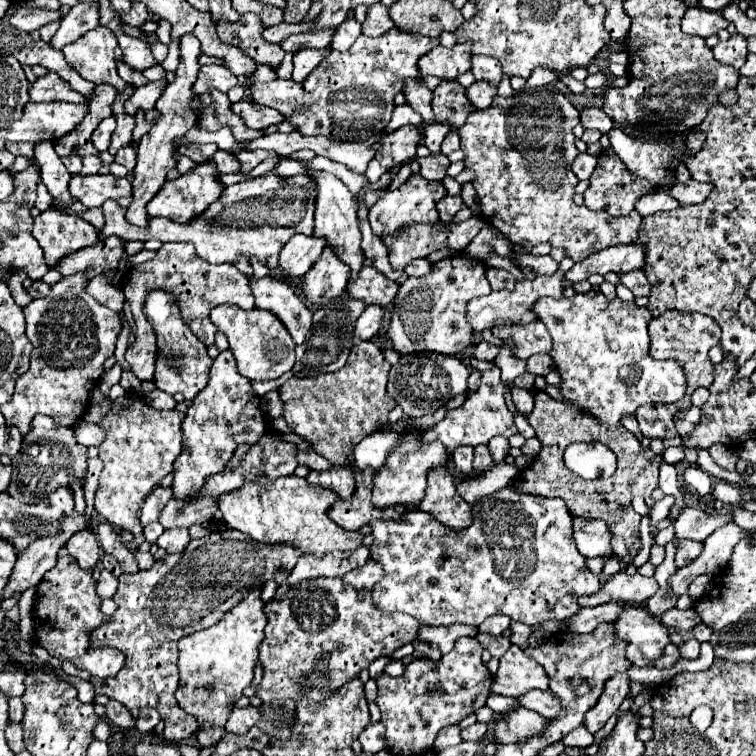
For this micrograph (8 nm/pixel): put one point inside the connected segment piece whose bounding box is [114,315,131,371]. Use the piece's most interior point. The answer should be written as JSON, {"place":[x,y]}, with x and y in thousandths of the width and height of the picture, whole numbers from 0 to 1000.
{"place":[161,452]}

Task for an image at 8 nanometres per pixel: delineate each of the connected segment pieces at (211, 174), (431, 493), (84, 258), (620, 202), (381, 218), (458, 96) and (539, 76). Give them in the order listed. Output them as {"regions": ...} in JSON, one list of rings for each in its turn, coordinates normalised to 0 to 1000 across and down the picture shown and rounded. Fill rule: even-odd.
{"regions":[[[[272,214],[272,217],[265,217],[259,220],[254,228],[243,230],[243,233],[235,233],[233,238],[222,238],[212,254],[196,267],[193,278],[198,283],[198,288],[206,288],[206,286],[217,286],[217,288],[225,288],[230,294],[238,294],[238,296],[246,296],[246,294],[254,294],[259,291],[283,265],[291,262],[294,257],[294,246],[288,241],[288,225],[280,214]]],[[[577,619],[566,627],[563,656],[553,672],[571,680],[595,701],[614,701],[624,693],[624,675],[606,656],[603,635],[590,619]]],[[[138,315],[127,325],[116,325],[111,331],[103,331],[101,336],[93,336],[79,347],[79,352],[71,352],[82,365],[95,365],[101,360],[116,362],[116,370],[135,362],[140,354],[153,354],[156,344],[161,341],[164,328],[159,315]]],[[[804,196],[794,204],[791,220],[779,239],[780,246],[771,257],[772,271],[786,279],[800,278],[812,286],[833,283],[839,278],[841,262],[847,262],[849,257],[857,257],[857,254],[862,257],[868,249],[868,246],[862,246],[862,241],[847,241],[847,235],[835,231],[825,214],[820,214],[820,209],[815,209],[810,204],[810,196]]],[[[545,230],[532,246],[513,251],[487,280],[487,294],[495,304],[495,310],[500,312],[511,312],[511,310],[521,310],[526,302],[532,299],[542,299],[542,296],[574,296],[579,294],[579,278],[577,278],[577,267],[593,257],[585,241],[569,241],[563,235],[558,235],[556,230]]],[[[585,106],[574,119],[571,143],[577,151],[577,159],[593,161],[603,169],[611,169],[619,151],[630,146],[616,127],[616,119],[601,108],[601,106]]],[[[716,87],[709,89],[702,101],[697,104],[693,119],[709,119],[716,116],[726,111],[735,102],[737,99],[733,95]]]]}

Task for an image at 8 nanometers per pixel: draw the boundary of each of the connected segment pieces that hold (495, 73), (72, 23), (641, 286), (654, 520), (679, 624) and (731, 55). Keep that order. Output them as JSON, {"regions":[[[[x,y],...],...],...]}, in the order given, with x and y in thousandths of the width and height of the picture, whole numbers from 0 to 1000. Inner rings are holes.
{"regions":[[[[624,74],[624,98],[630,106],[643,106],[643,108],[659,111],[664,103],[664,87],[656,82],[656,77]]],[[[103,3],[101,8],[93,11],[93,16],[79,26],[79,37],[69,50],[69,61],[74,66],[82,66],[87,58],[98,56],[116,40],[124,40],[132,32],[132,16],[130,5],[116,5],[116,3]]],[[[836,357],[831,362],[817,362],[817,368],[828,381],[833,381],[839,386],[839,392],[857,392],[860,378],[857,378],[857,370],[854,370],[849,357]]],[[[881,656],[881,659],[876,659],[873,664],[868,664],[862,672],[860,672],[860,696],[865,698],[873,688],[878,688],[881,683],[884,683],[884,675],[889,672],[889,667],[892,667],[892,659],[889,656]]],[[[886,804],[876,812],[873,823],[878,823],[878,828],[892,831],[892,833],[915,833],[921,825],[926,825],[926,815],[921,812],[918,804],[913,804],[913,807]]],[[[971,45],[966,48],[960,56],[950,56],[944,61],[944,77],[955,85],[966,85],[971,87],[974,93],[981,90],[981,85],[987,82],[987,74],[989,74],[989,63],[987,63],[987,50],[979,48],[979,45]]]]}

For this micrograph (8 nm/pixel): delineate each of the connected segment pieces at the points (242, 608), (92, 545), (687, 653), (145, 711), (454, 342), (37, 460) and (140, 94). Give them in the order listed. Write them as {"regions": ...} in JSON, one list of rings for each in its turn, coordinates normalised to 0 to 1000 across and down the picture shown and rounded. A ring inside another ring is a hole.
{"regions":[[[[333,780],[315,802],[302,807],[299,817],[235,849],[238,910],[233,913],[233,926],[241,939],[257,944],[265,958],[299,958],[310,926],[320,921],[320,913],[331,907],[336,897],[341,854],[349,847],[352,823],[344,780]]],[[[108,701],[101,704],[90,717],[87,717],[87,728],[93,730],[93,735],[103,743],[106,751],[116,754],[124,751],[132,741],[132,717],[127,712],[127,706],[122,701]]],[[[913,844],[913,847],[907,847],[902,854],[897,854],[897,860],[899,860],[899,868],[902,868],[902,870],[923,870],[923,865],[926,865],[926,852],[923,852],[918,844]]],[[[188,937],[188,939],[185,939],[185,947],[183,947],[183,960],[180,960],[180,966],[188,968],[188,971],[196,971],[209,955],[212,955],[209,939],[204,939],[204,937]]],[[[603,333],[579,349],[571,360],[556,368],[540,368],[524,394],[519,423],[513,434],[516,452],[529,468],[542,466],[579,466],[603,471],[624,455],[624,434],[616,423],[616,402],[627,392],[648,389],[648,376],[643,370],[643,352],[632,341],[619,341],[614,333]]],[[[50,548],[45,553],[42,571],[32,577],[32,587],[26,590],[26,598],[16,606],[19,627],[8,651],[32,667],[45,667],[48,659],[61,659],[79,643],[95,646],[95,632],[111,638],[114,608],[116,608],[116,593],[101,585],[95,566],[74,563],[69,553]]],[[[221,106],[197,107],[196,111],[180,116],[177,127],[169,132],[169,151],[177,153],[183,148],[183,143],[190,146],[190,148],[201,146],[204,138],[206,138],[206,132],[212,130],[221,111]]]]}

